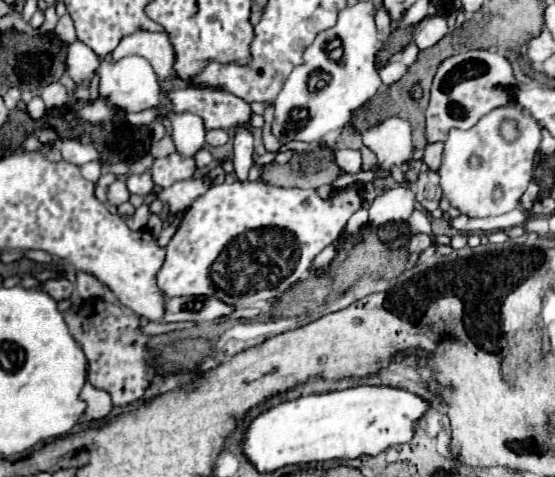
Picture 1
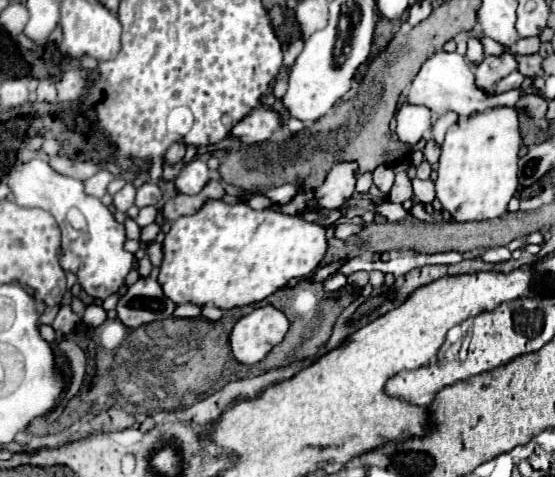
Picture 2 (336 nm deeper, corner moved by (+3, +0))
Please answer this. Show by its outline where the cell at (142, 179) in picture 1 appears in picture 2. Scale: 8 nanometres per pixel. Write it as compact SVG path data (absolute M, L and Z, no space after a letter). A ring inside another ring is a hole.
M144 183L138 193L136 193L136 207L148 207L148 205L156 205L162 197L162 191L156 183Z

